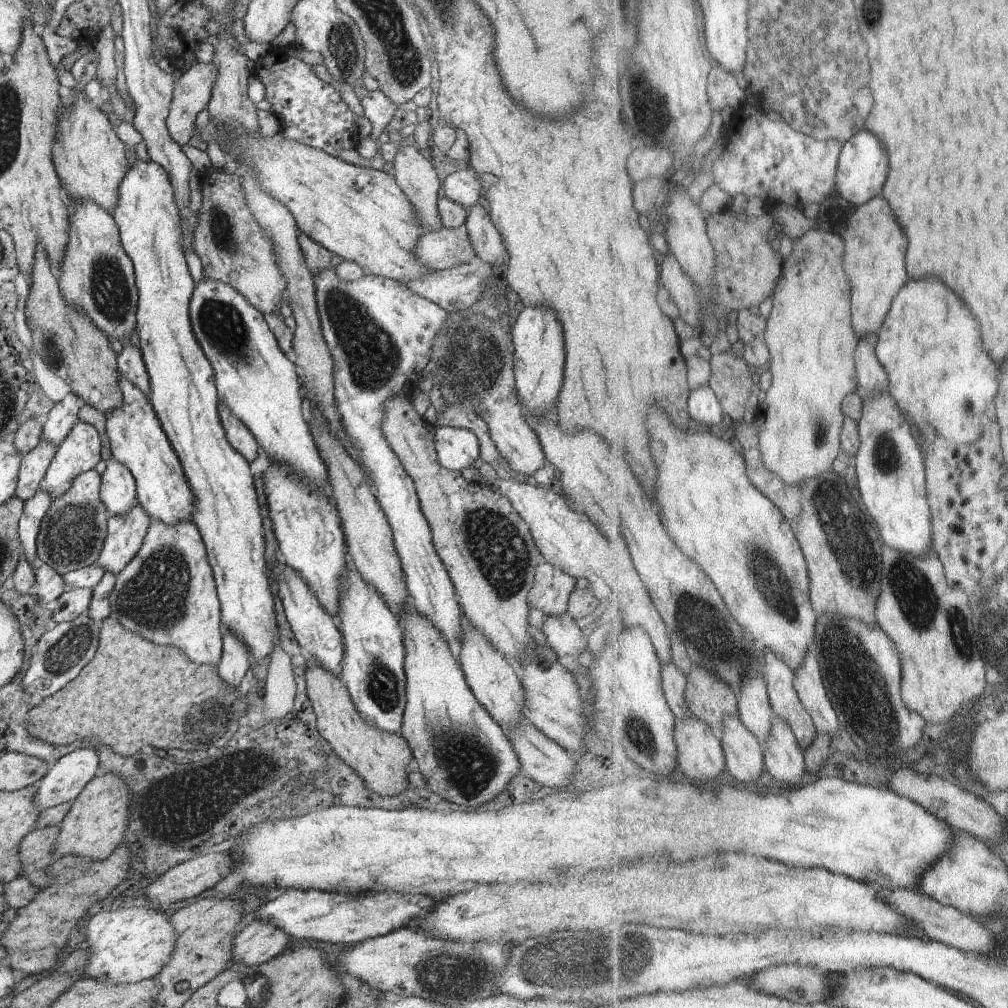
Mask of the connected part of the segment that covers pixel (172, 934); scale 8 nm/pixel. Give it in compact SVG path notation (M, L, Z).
M116 904L110 910L101 911L86 924L86 944L88 944L89 961L85 965L82 978L94 978L108 984L130 984L153 978L172 960L172 952L176 950L176 930L171 917L164 912L144 907Z

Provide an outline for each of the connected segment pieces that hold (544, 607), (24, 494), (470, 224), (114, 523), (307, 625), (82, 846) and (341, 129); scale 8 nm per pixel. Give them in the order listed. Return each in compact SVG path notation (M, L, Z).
M540 562L532 590L528 593L528 606L544 612L546 617L560 616L566 613L568 598L575 586L576 580L570 574L549 562Z
M41 440L28 454L23 455L15 488L15 496L23 503L41 490L43 478L56 450L58 448L54 444Z
M483 201L472 204L472 208L467 211L464 225L479 260L491 263L492 267L495 264L509 262L509 256L504 248L504 242L500 238L500 232L493 224L488 207Z
M138 502L128 514L110 516L104 548L96 562L98 566L117 577L138 554L150 523L150 516Z
M279 559L272 568L276 572L280 602L283 604L286 618L290 622L292 632L296 636L303 654L307 659L314 658L322 668L326 668L326 672L332 672L334 676L339 677L342 672L340 664L342 664L344 654L344 641L336 618L324 610L324 606L316 598L312 586L308 586L308 582L300 574L296 574L288 564Z
M99 772L73 800L68 816L60 825L53 852L82 856L90 860L106 860L124 840L128 820L128 786L114 772Z
M294 45L274 49L260 58L256 75L264 84L264 100L272 105L270 112L278 119L279 133L284 138L322 150L334 158L342 154L341 150L356 150L360 138L355 129L355 114L342 101L340 93L318 78L312 66L302 61Z

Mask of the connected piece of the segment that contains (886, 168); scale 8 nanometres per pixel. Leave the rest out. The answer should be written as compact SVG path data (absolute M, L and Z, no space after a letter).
M862 132L856 138L852 138L852 142L848 142L844 148L840 160L837 188L848 201L856 206L864 205L883 194L890 180L890 172L892 172L892 162L890 162L890 152L886 144L882 142L880 146L880 138L876 134Z

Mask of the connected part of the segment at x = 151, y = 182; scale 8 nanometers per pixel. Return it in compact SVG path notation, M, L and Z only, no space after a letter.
M151 159L147 161L138 160L135 165L129 164L128 170L126 170L122 182L120 182L116 206L114 206L114 210L111 211L111 215L116 221L122 248L124 248L128 258L130 258L133 264L132 273L138 295L135 314L135 319L137 320L136 329L138 330L138 338L140 338L140 350L150 379L149 400L156 411L157 417L163 426L171 447L174 449L176 456L178 456L178 460L180 460L182 470L184 470L186 480L188 480L188 486L192 488L192 494L194 494L194 498L196 498L194 510L192 510L192 521L200 531L200 536L206 545L210 566L213 568L217 595L221 606L221 624L228 626L228 630L234 632L234 634L242 640L244 646L248 646L248 652L252 654L252 661L256 660L256 662L260 662L260 660L264 660L268 654L272 653L278 644L276 642L276 628L278 626L274 624L274 622L277 622L276 610L274 610L274 596L272 596L272 592L270 592L270 582L268 582L269 566L266 566L266 556L264 556L264 552L266 552L266 540L264 540L262 510L260 510L258 494L256 494L256 488L254 488L254 476L252 476L252 472L250 472L249 462L240 452L236 452L236 450L232 448L232 445L228 442L228 438L226 438L226 432L219 416L218 390L216 388L212 364L210 364L210 361L204 354L203 348L200 346L198 340L196 340L190 322L189 304L193 295L193 290L195 289L195 283L194 280L192 280L190 271L188 271L188 264L186 264L184 250L182 250L182 220L180 218L178 206L176 206L174 188L172 188L172 182L170 182L170 178L168 178L167 170L160 163L152 161Z

